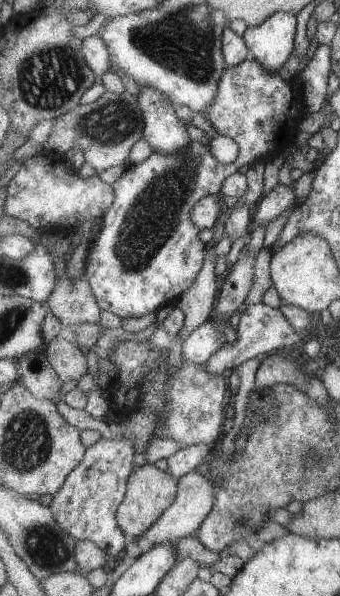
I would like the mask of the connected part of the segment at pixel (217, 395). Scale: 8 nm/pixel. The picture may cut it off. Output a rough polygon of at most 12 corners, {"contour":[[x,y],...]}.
{"contour":[[151,339],[123,341],[111,362],[117,431],[155,415],[179,448],[223,437],[227,381],[168,357]]}

